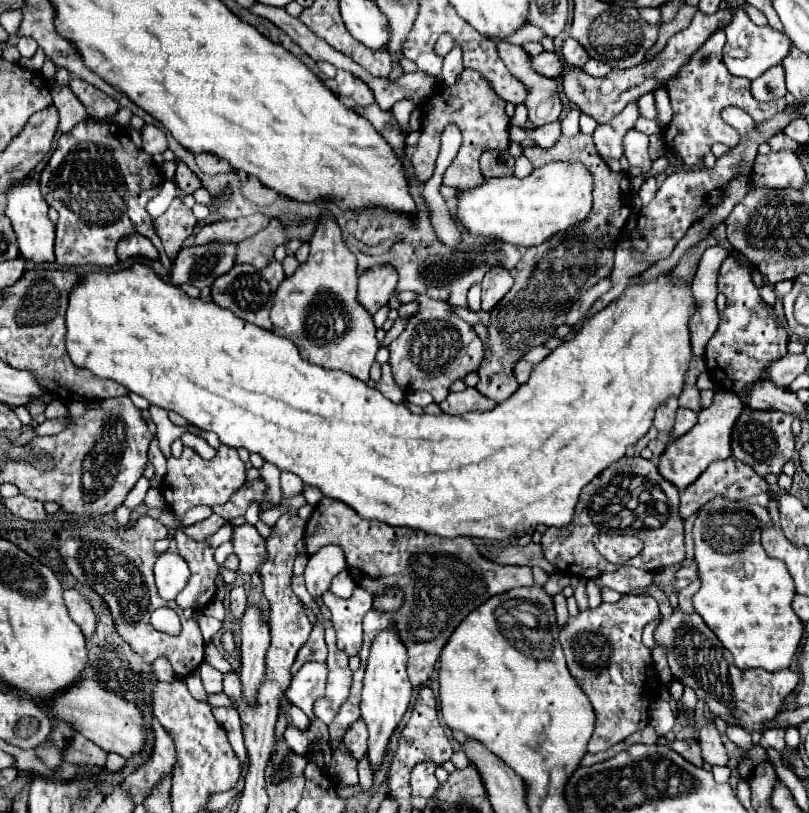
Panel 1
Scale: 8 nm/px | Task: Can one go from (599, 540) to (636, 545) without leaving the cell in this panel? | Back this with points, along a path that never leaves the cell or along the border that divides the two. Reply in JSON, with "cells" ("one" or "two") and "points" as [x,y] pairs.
{"cells":"one","points":[[619,549]]}

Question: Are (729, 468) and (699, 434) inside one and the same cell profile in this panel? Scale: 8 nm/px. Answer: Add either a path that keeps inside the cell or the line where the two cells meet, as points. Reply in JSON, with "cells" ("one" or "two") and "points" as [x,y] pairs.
{"cells":"two","points":[[679,490],[684,490],[688,485],[694,483],[714,461],[729,459],[732,456]]}

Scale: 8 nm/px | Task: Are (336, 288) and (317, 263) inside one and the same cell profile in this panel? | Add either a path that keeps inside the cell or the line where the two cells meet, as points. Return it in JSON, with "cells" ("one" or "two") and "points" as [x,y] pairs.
{"cells":"one","points":[[325,275]]}

